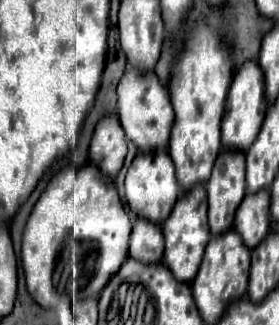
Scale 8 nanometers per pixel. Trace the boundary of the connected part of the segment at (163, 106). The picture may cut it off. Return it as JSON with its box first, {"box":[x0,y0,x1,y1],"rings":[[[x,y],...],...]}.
{"box":[118,66,174,152],"rings":[[[134,66],[126,68],[118,84],[118,118],[126,136],[138,146],[140,152],[168,146],[168,136],[174,122],[174,110],[168,98],[168,90],[154,72],[140,72]]]}

